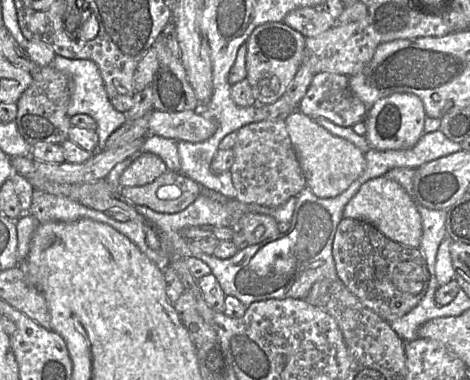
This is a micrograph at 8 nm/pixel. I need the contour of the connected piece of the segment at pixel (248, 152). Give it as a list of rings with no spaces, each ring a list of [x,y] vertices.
[[[283,120],[255,122],[240,128],[232,150],[235,160],[230,172],[239,202],[275,208],[296,197],[306,187],[306,179]]]

